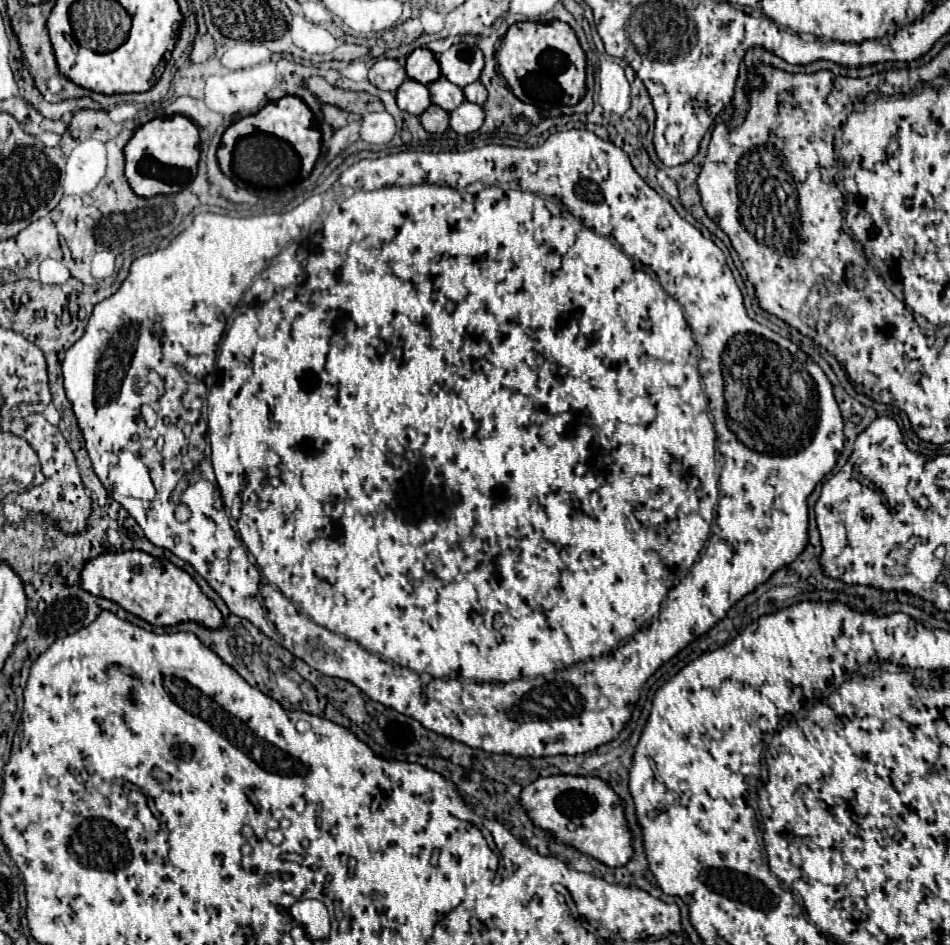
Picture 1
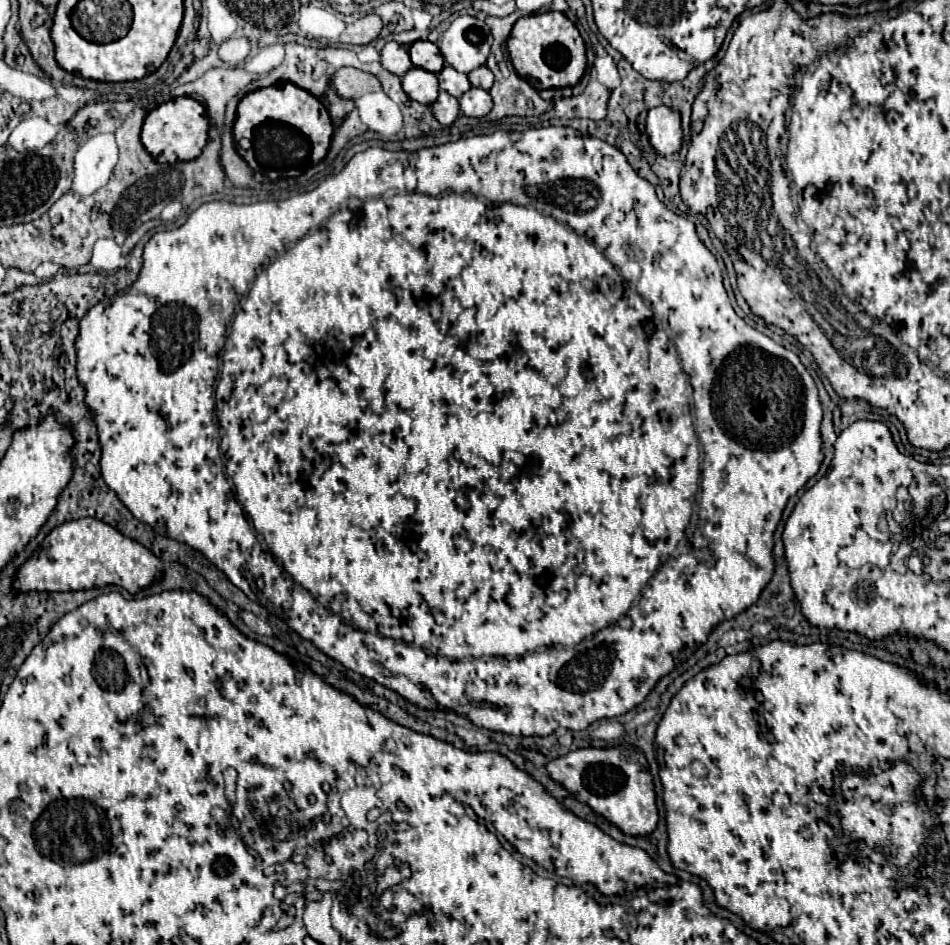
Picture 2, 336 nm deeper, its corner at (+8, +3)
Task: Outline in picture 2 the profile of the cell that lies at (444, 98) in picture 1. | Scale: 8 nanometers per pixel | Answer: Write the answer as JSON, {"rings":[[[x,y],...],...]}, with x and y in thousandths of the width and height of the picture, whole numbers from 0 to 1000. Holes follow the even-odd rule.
{"rings":[[[473,68],[466,70],[466,74],[460,78],[460,83],[462,83],[462,93],[468,95],[471,99],[479,102],[479,104],[485,104],[496,93],[496,89],[492,85],[492,78],[481,76]]]}

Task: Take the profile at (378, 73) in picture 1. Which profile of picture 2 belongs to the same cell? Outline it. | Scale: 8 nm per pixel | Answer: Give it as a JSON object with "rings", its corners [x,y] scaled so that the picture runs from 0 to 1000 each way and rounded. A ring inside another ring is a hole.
{"rings":[[[418,44],[405,47],[405,51],[401,53],[401,70],[416,80],[424,80],[426,76],[431,76],[435,72],[431,55]]]}

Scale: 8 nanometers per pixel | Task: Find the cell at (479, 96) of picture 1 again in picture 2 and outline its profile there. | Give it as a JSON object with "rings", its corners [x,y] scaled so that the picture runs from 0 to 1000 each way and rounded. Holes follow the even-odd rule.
{"rings":[[[504,70],[504,72],[500,72],[498,76],[494,76],[494,87],[496,87],[496,91],[500,91],[500,93],[515,95],[517,89],[519,89],[519,78],[515,76],[513,70]]]}

